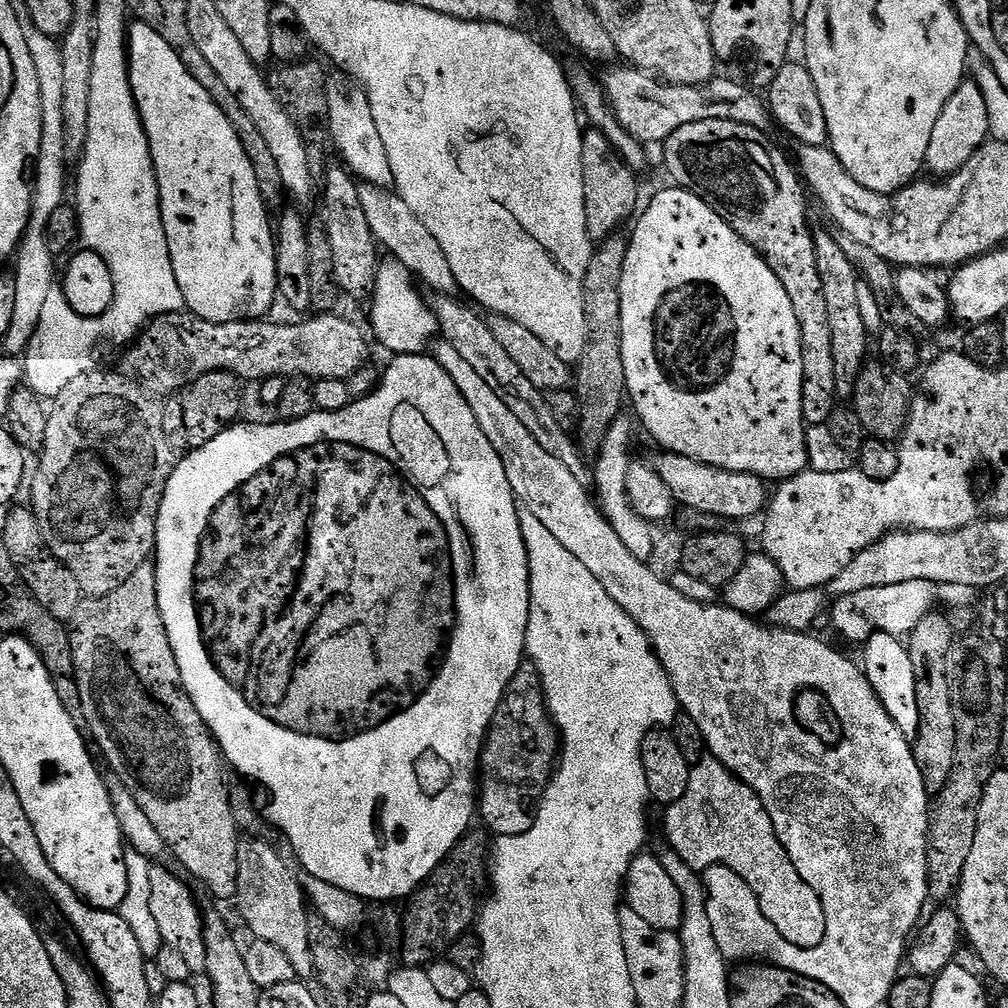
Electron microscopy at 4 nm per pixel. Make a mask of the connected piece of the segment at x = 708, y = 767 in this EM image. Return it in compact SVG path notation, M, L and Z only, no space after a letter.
M704 754L692 765L686 794L682 794L678 802L667 805L665 812L668 812L664 816L667 847L676 852L686 866L701 874L716 865L729 867L757 895L764 915L768 912L768 862L776 862L778 868L788 866L788 870L780 872L782 886L794 886L794 882L803 881L774 830L766 806L762 806L762 798L711 754Z

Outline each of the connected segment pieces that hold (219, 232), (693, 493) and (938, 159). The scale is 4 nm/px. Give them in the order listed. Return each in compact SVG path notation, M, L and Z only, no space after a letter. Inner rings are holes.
M136 22L133 25L133 28L131 25L126 36L128 77L158 178L162 226L166 230L168 253L174 266L174 278L178 278L178 290L182 290L184 307L187 311L193 312L204 320L218 322L219 324L234 322L235 320L258 320L267 317L268 311L272 308L272 303L277 303L278 300L276 290L276 237L273 221L272 224L268 221L270 213L264 207L264 199L258 190L258 178L254 178L252 160L246 158L246 150L242 150L242 142L238 142L238 134L234 130L234 126L230 126L230 118L226 118L226 114L222 114L222 110L216 105L214 98L210 98L210 94L206 94L206 90L202 90L202 86L194 79L194 74L190 74L190 70L186 70L186 66L182 66L182 58L178 58L178 54L174 54L174 50L170 50L166 38L162 38L162 34L150 30L150 26L145 24Z
M657 451L657 456L650 460L652 468L666 482L672 491L673 501L688 512L701 512L704 516L724 520L748 520L751 516L759 517L765 511L770 499L770 488L759 476L746 472L731 472L728 469L711 468L708 464L682 454Z
M971 78L965 79L964 83L950 94L950 102L942 106L942 114L938 114L938 122L934 122L934 131L930 134L930 146L926 150L924 159L927 171L932 171L931 175L936 178L947 178L955 174L970 158L978 151L982 145L988 143L990 139L990 114L986 110L986 98L982 98L982 90Z

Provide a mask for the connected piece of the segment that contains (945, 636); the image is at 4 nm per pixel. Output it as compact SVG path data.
M932 610L921 618L907 637L906 643L910 662L914 662L914 678L916 679L916 693L918 694L918 734L912 744L912 753L918 762L918 770L922 774L922 782L930 794L941 792L950 778L950 770L954 766L954 754L956 753L956 719L954 718L954 706L950 702L950 682L948 680L948 666L950 650L954 643L952 636L952 624L944 616L939 616L938 611Z

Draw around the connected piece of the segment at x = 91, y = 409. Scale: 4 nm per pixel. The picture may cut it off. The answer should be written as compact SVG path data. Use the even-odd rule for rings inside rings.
M81 370L78 378L74 378L70 382L70 386L66 386L66 390L62 390L62 394L58 394L56 399L51 401L46 426L46 442L43 452L39 453L38 460L40 460L40 465L36 468L36 477L33 480L31 477L30 480L30 488L32 484L30 507L42 530L42 538L46 542L46 546L52 551L54 558L58 558L58 562L62 562L66 566L66 570L70 570L70 574L74 574L74 578L78 578L78 586L85 597L105 596L118 590L118 586L122 586L122 582L126 582L126 578L130 578L130 574L134 574L134 570L138 570L138 566L149 563L150 557L153 555L156 547L156 523L162 506L162 498L166 486L170 482L170 474L178 463L177 453L174 451L172 443L166 438L163 407L149 393L145 392L139 383L133 382L131 379L123 380L122 377L111 376L108 372Z

